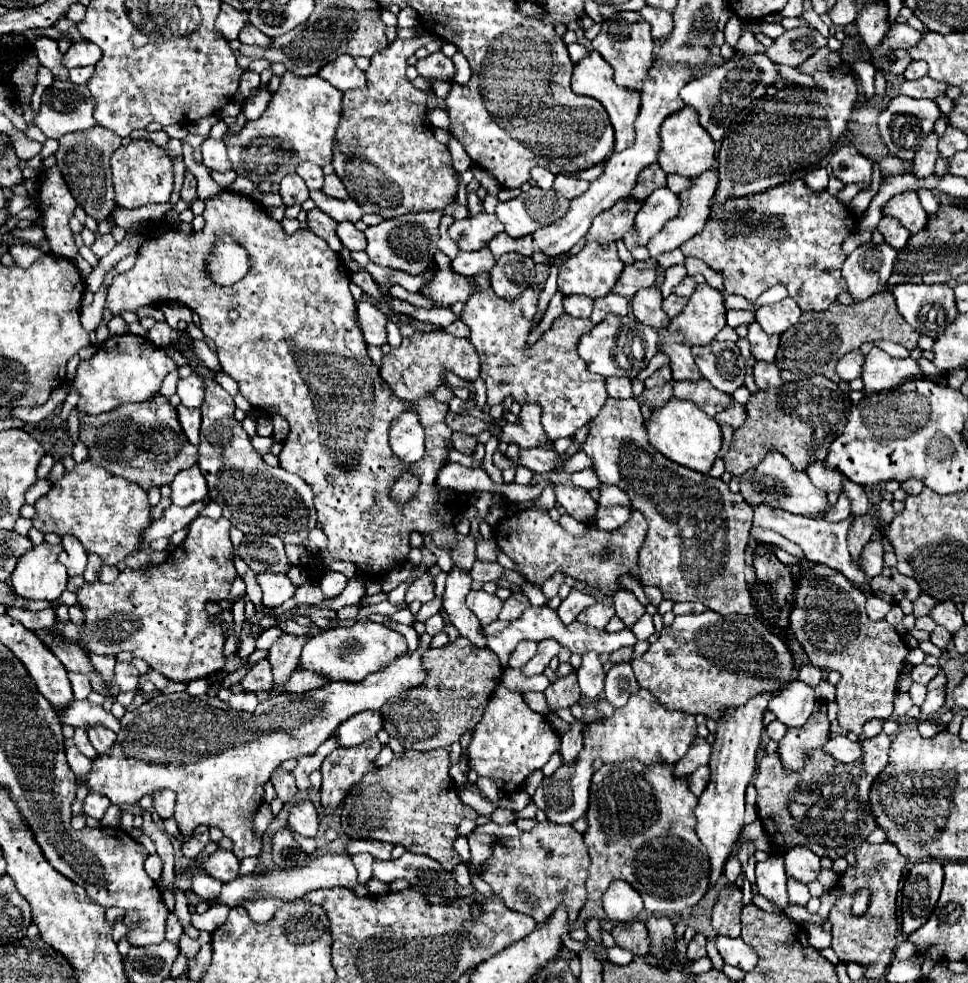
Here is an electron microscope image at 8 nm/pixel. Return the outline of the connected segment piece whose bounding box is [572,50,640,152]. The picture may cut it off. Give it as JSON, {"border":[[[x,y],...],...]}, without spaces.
{"border":[[[590,50],[590,54],[586,58],[582,58],[580,62],[574,64],[572,90],[580,96],[596,98],[606,108],[610,122],[614,126],[614,132],[616,132],[616,146],[614,146],[616,152],[632,146],[632,142],[634,142],[634,120],[636,120],[636,114],[640,110],[640,94],[638,94],[638,90],[624,90],[622,86],[616,86],[612,68],[604,62],[604,58],[596,50]]]}

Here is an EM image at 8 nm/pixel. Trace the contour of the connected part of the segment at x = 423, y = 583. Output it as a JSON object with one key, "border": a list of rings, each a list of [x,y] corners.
{"border":[[[424,574],[408,586],[408,592],[406,592],[406,602],[408,604],[412,604],[414,600],[424,604],[424,602],[430,602],[432,598],[434,598],[434,576]]]}

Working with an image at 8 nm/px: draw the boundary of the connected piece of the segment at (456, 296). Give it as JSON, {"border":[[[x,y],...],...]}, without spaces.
{"border":[[[448,262],[440,264],[440,270],[434,274],[428,286],[420,288],[420,294],[432,298],[432,302],[438,308],[452,306],[454,302],[466,302],[470,292],[472,292],[470,282],[464,276],[454,274]]]}

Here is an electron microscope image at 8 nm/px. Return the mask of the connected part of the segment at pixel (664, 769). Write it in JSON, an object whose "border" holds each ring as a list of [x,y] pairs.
{"border":[[[616,762],[604,764],[594,772],[590,784],[590,808],[588,808],[588,832],[584,842],[588,846],[592,864],[588,870],[586,892],[592,900],[602,900],[612,880],[624,880],[642,896],[644,908],[654,914],[678,914],[688,906],[700,902],[708,890],[710,862],[704,844],[696,836],[696,816],[694,808],[698,798],[690,792],[684,778],[670,776],[672,766],[644,766],[640,762]]]}

